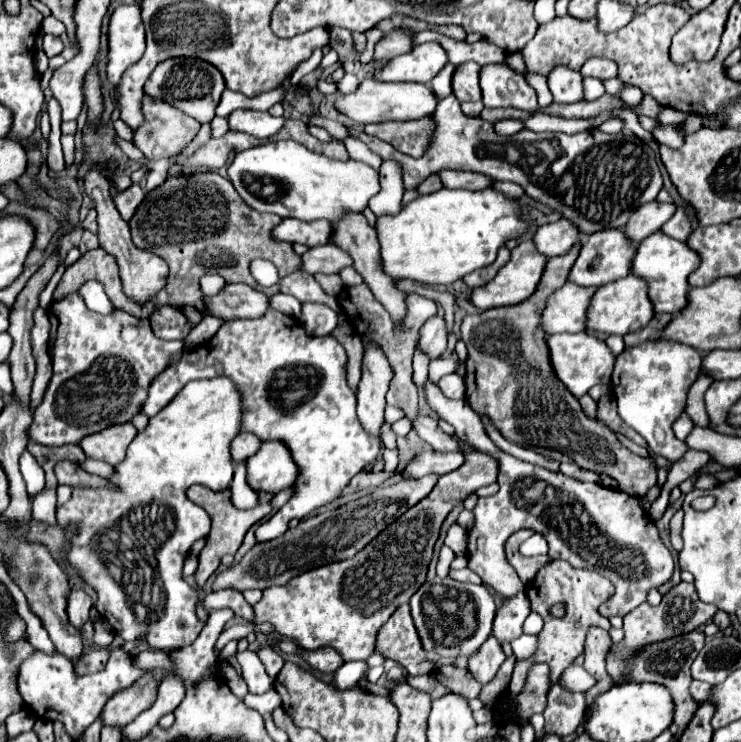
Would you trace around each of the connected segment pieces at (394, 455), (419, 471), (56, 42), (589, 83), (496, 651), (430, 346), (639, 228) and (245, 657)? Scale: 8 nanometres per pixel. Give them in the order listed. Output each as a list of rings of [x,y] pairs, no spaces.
[[[382,450],[384,458],[384,472],[394,472],[398,468],[398,452],[396,450]]]
[[[424,450],[414,454],[410,462],[406,462],[406,468],[402,470],[402,478],[422,478],[426,474],[448,474],[456,470],[464,462],[464,456],[460,452],[436,452],[436,450]]]
[[[46,34],[46,36],[44,36],[44,52],[46,52],[48,58],[58,56],[62,50],[64,50],[64,44],[62,44],[60,38],[56,38],[56,36],[52,36],[52,34]]]
[[[584,78],[584,94],[586,94],[586,100],[596,100],[604,96],[606,94],[604,82],[598,78]]]
[[[490,636],[486,640],[484,648],[480,648],[480,652],[472,660],[468,660],[468,670],[480,684],[488,684],[494,680],[504,658],[506,656],[504,656],[500,644],[496,644],[496,640],[492,640],[492,636]]]
[[[432,316],[420,328],[420,338],[416,342],[416,348],[422,354],[426,354],[430,360],[436,360],[444,354],[444,350],[446,350],[446,324],[444,324],[444,318]]]
[[[648,202],[644,206],[640,206],[628,220],[628,224],[624,226],[624,234],[628,240],[632,240],[634,244],[640,244],[640,240],[644,240],[646,236],[658,232],[662,228],[662,224],[672,218],[672,214],[676,212],[674,204],[658,204],[658,202]]]
[[[252,646],[248,650],[244,650],[244,652],[236,652],[236,658],[238,658],[240,666],[242,666],[242,678],[248,684],[250,694],[264,694],[264,692],[274,688],[272,686],[274,680],[266,674],[266,670],[264,670],[262,662],[258,660]]]

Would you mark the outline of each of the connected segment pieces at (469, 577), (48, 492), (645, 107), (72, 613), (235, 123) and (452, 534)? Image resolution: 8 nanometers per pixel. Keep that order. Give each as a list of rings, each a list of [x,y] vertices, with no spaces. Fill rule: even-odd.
[[[468,567],[461,570],[450,570],[448,576],[460,582],[481,584],[482,579]]]
[[[44,488],[34,498],[32,518],[36,522],[44,522],[48,526],[56,526],[56,488]]]
[[[644,96],[644,100],[642,100],[642,104],[634,110],[636,114],[646,114],[646,116],[650,116],[650,118],[658,118],[658,114],[664,110],[664,106],[662,104],[658,104],[654,98],[650,98],[650,96]]]
[[[70,588],[66,612],[68,612],[68,622],[70,622],[78,632],[80,632],[80,628],[88,622],[88,612],[90,612],[90,608],[92,608],[92,598],[90,598],[84,590]]]
[[[236,110],[230,118],[228,118],[228,126],[230,130],[236,132],[246,132],[252,134],[260,140],[272,138],[274,134],[278,134],[284,128],[286,118],[274,118],[268,112],[260,112],[260,110]]]
[[[454,524],[454,526],[448,530],[448,536],[446,536],[444,544],[446,544],[448,548],[452,548],[456,556],[466,556],[466,546],[468,546],[468,532],[466,532],[462,526]]]

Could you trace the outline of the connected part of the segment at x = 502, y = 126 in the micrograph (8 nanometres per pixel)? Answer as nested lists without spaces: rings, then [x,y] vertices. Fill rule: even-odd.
[[[500,120],[500,122],[494,124],[494,130],[496,130],[500,136],[516,134],[520,128],[522,128],[522,124],[520,124],[518,120]]]

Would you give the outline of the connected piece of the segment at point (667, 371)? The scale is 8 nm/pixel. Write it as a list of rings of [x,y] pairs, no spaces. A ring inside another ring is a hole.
[[[648,340],[624,350],[616,358],[612,392],[618,402],[620,418],[642,438],[646,438],[652,454],[664,456],[670,462],[678,462],[688,452],[688,444],[674,436],[672,424],[680,418],[688,388],[700,374],[700,360],[702,356],[698,350],[666,340]]]

